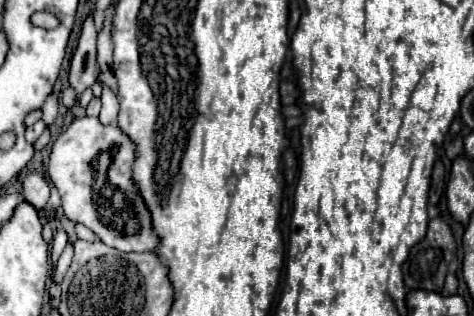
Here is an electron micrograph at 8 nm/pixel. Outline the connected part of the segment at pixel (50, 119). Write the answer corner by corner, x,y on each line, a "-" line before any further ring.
52,92
48,98
46,98
46,104
42,106
42,112
44,112
44,116
42,116
42,120
44,120
44,124
50,128
50,126
54,126
54,122
56,122
56,118
58,118
58,94
56,92

